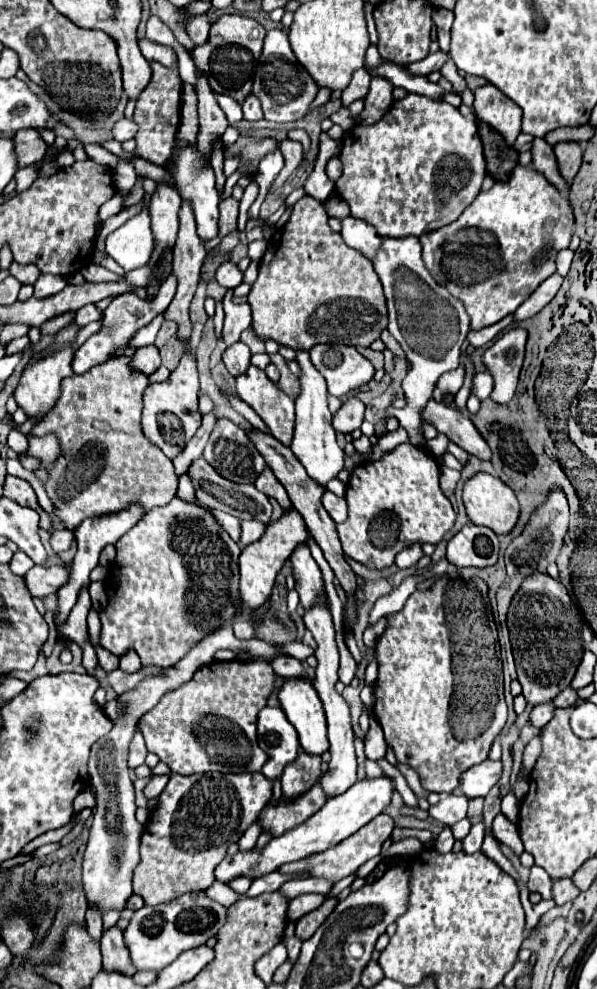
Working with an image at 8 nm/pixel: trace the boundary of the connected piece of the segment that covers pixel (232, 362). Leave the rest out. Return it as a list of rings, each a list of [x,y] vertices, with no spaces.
[[[236,342],[236,344],[226,348],[226,352],[222,354],[222,360],[224,360],[224,364],[232,376],[240,376],[248,370],[250,356],[252,356],[250,348],[244,342]]]

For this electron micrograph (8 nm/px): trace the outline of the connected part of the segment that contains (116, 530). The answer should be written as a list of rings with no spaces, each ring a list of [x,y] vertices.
[[[134,504],[134,508],[126,508],[126,512],[116,512],[116,516],[100,516],[100,518],[86,518],[82,520],[82,524],[74,530],[74,536],[76,536],[76,542],[78,542],[78,552],[74,556],[74,562],[70,566],[70,578],[68,578],[68,584],[62,586],[58,590],[58,612],[54,616],[54,622],[56,622],[56,628],[60,628],[68,614],[72,612],[72,608],[76,606],[78,602],[78,594],[84,586],[90,586],[90,570],[94,566],[98,566],[98,556],[100,556],[100,550],[106,546],[106,544],[116,544],[118,538],[122,534],[126,534],[142,516],[146,514],[146,508],[138,508],[138,504]]]

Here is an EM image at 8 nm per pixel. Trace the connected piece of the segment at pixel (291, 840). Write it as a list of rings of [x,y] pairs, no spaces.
[[[380,776],[380,778],[364,778],[358,780],[356,784],[352,784],[342,796],[330,798],[320,812],[316,812],[312,818],[308,818],[304,824],[300,824],[298,828],[288,830],[286,834],[272,838],[262,852],[258,850],[250,850],[250,852],[238,852],[234,856],[226,856],[218,868],[216,868],[216,880],[220,882],[230,882],[236,876],[250,876],[250,878],[258,878],[264,876],[268,872],[274,872],[278,866],[286,864],[286,862],[294,862],[300,858],[306,858],[310,854],[322,852],[334,844],[338,844],[340,840],[348,838],[350,834],[354,834],[356,830],[360,830],[364,824],[368,824],[374,816],[382,814],[384,808],[390,806],[392,802],[392,794],[396,792],[394,780],[390,776]]]

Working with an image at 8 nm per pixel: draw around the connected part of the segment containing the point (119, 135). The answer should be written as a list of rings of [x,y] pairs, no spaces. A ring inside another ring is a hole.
[[[122,118],[120,122],[116,122],[114,124],[114,128],[112,128],[112,134],[114,134],[114,140],[118,140],[118,142],[124,142],[124,140],[130,140],[130,138],[134,138],[134,134],[136,134],[136,124],[134,124],[134,120],[126,120],[126,118]]]

